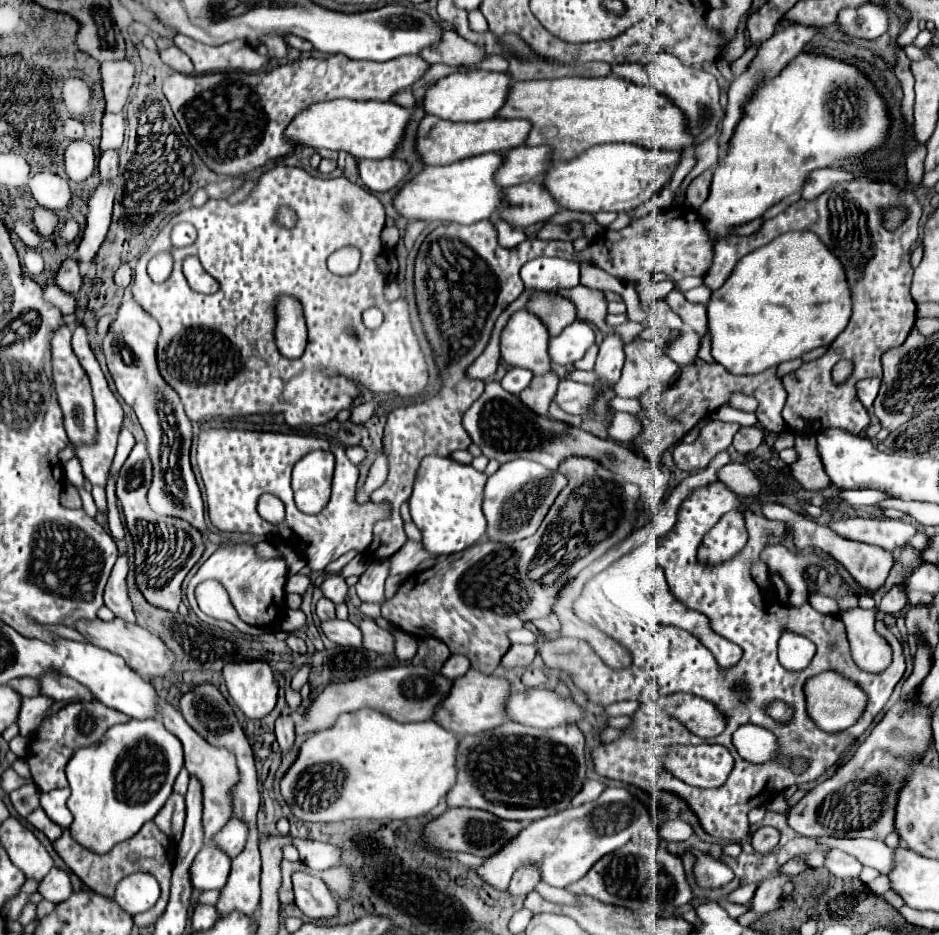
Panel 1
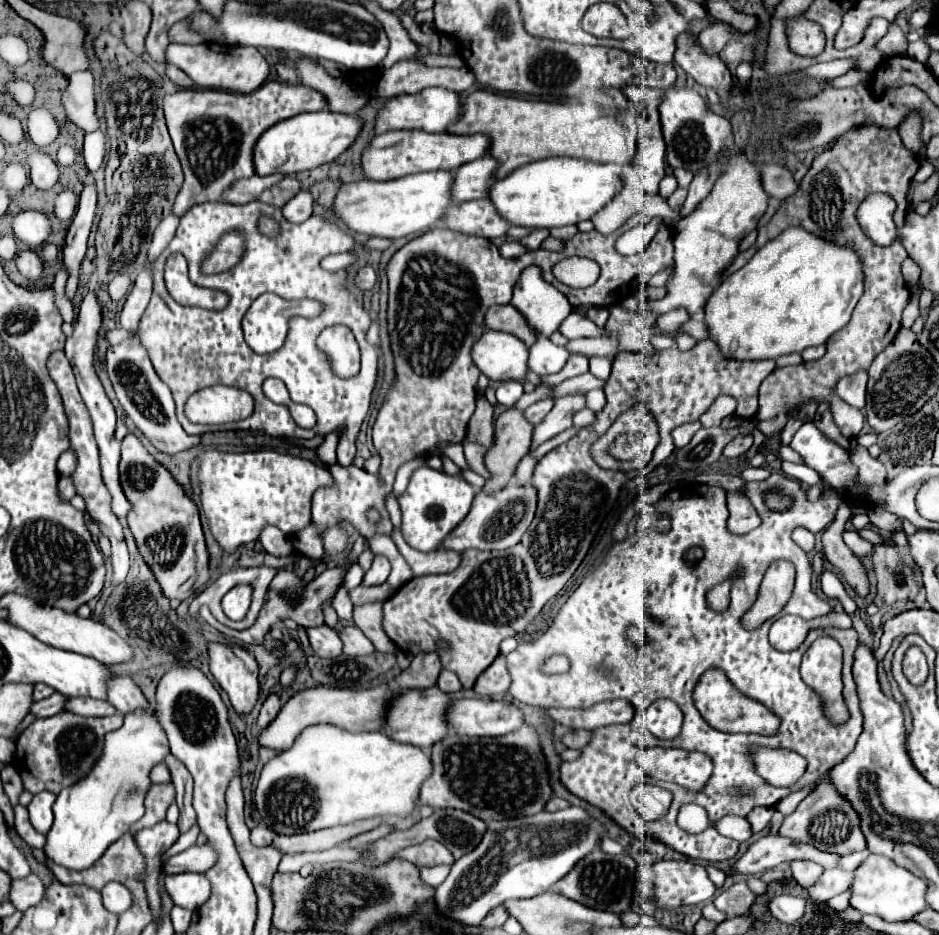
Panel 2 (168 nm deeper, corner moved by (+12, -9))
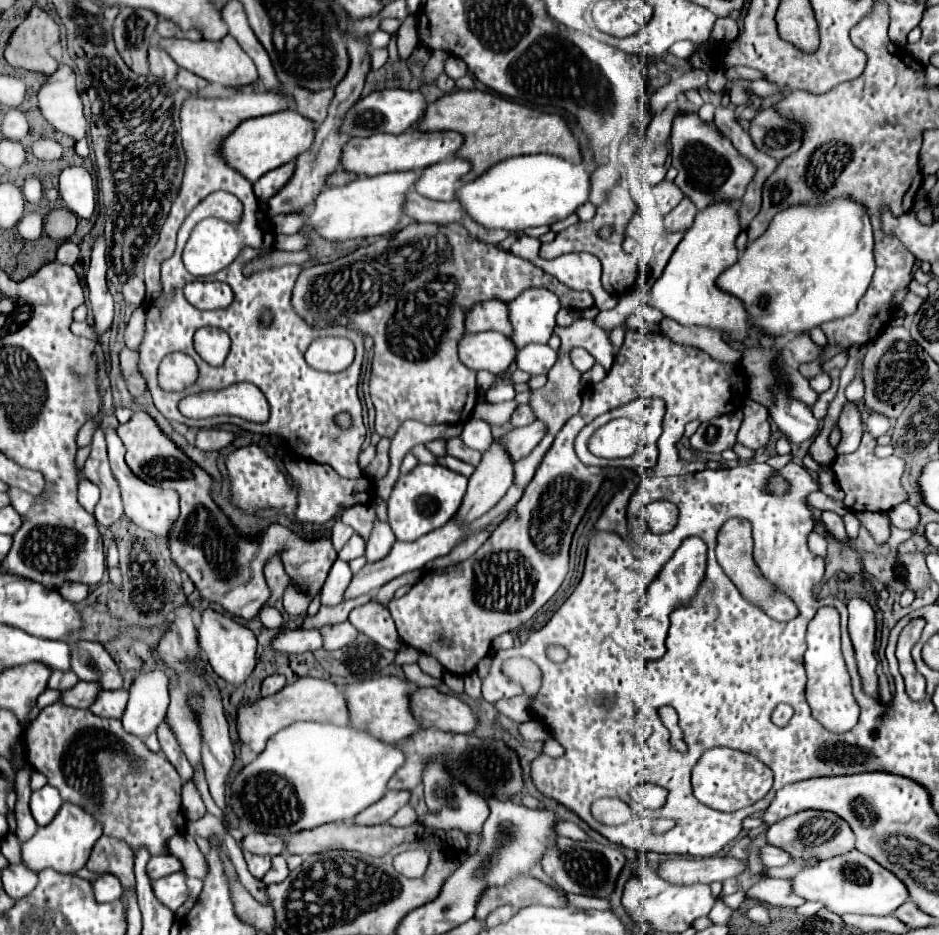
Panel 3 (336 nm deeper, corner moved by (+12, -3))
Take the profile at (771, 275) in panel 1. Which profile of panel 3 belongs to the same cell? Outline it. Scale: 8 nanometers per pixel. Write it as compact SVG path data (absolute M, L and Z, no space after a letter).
M839 198L827 206L789 206L771 220L763 236L747 246L737 264L727 268L717 278L717 286L743 302L751 330L757 330L769 338L803 334L823 322L849 316L857 310L857 302L869 288L875 270L871 250L873 230L863 206L847 198Z

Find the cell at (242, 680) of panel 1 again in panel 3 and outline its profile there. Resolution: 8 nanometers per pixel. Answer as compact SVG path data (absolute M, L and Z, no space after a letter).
M205 610L197 634L199 634L199 646L205 658L209 658L213 672L233 686L243 686L247 678L253 674L257 664L257 640L253 632L215 610Z

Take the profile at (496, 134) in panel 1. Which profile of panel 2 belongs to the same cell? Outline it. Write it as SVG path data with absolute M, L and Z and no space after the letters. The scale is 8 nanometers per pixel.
M395 130L375 136L361 152L361 168L369 180L393 180L427 170L455 170L471 160L485 156L489 140L481 134L457 136L457 134L429 134L423 130Z

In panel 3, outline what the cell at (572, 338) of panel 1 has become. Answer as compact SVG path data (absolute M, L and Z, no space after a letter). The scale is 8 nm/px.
M527 344L519 350L515 358L519 370L529 374L547 374L551 366L557 362L557 352L549 344Z

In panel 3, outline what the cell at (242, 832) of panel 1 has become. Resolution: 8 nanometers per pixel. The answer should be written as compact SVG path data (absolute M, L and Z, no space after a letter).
M163 854L163 856L155 856L149 860L147 864L147 872L151 876L151 880L157 880L157 878L163 878L167 874L173 874L173 872L179 872L183 870L183 864L177 856L173 854Z

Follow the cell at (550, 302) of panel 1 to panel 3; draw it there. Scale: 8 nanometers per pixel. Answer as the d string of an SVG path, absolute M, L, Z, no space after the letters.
M487 300L475 304L475 308L469 310L465 318L467 332L485 332L495 330L505 336L513 334L511 320L509 320L509 308L501 300Z

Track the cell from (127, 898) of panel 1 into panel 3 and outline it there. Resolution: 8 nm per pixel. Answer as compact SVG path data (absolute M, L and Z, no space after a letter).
M105 874L105 876L97 878L93 882L93 890L95 890L97 902L115 902L123 894L121 882L115 876L111 876L111 874Z

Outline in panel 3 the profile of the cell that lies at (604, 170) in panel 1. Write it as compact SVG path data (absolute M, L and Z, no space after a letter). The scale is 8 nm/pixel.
M529 154L503 160L487 170L479 180L459 188L457 200L469 218L485 228L503 228L509 232L559 222L589 200L591 172L583 164L571 164L553 154Z

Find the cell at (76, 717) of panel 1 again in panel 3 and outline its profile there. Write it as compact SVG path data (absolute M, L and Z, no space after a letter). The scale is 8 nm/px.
M55 702L55 704L51 704L51 706L43 708L43 710L39 712L39 716L37 716L35 720L31 720L31 724L27 724L27 728L25 728L25 732L23 732L23 746L25 746L25 752L27 752L27 762L31 762L31 768L37 770L37 772L41 772L41 774L47 778L47 782L59 790L59 794L61 794L63 800L69 800L69 802L79 804L81 808L85 808L85 810L87 810L89 814L93 814L99 822L103 822L103 834L113 836L113 838L123 838L123 840L127 840L127 844L129 844L133 850L137 850L139 846L147 846L153 856L155 856L155 854L165 854L165 852L167 852L167 850L163 850L163 848L165 848L165 842L167 842L173 834L185 830L185 816L183 816L183 812L181 812L181 796L179 796L179 792L181 792L181 778L179 778L177 770L171 766L171 762L169 762L163 754L153 754L153 752L149 752L147 746L143 744L143 740L139 740L139 738L123 732L121 720L115 720L115 718L99 718L99 716L95 716L91 710L69 708L69 706L65 706L65 704Z

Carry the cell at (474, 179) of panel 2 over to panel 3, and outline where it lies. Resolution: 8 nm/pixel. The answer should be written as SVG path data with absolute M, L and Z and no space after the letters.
M463 158L443 160L425 168L417 182L417 192L431 200L457 200L457 192L463 184L463 176L471 172L471 164Z

